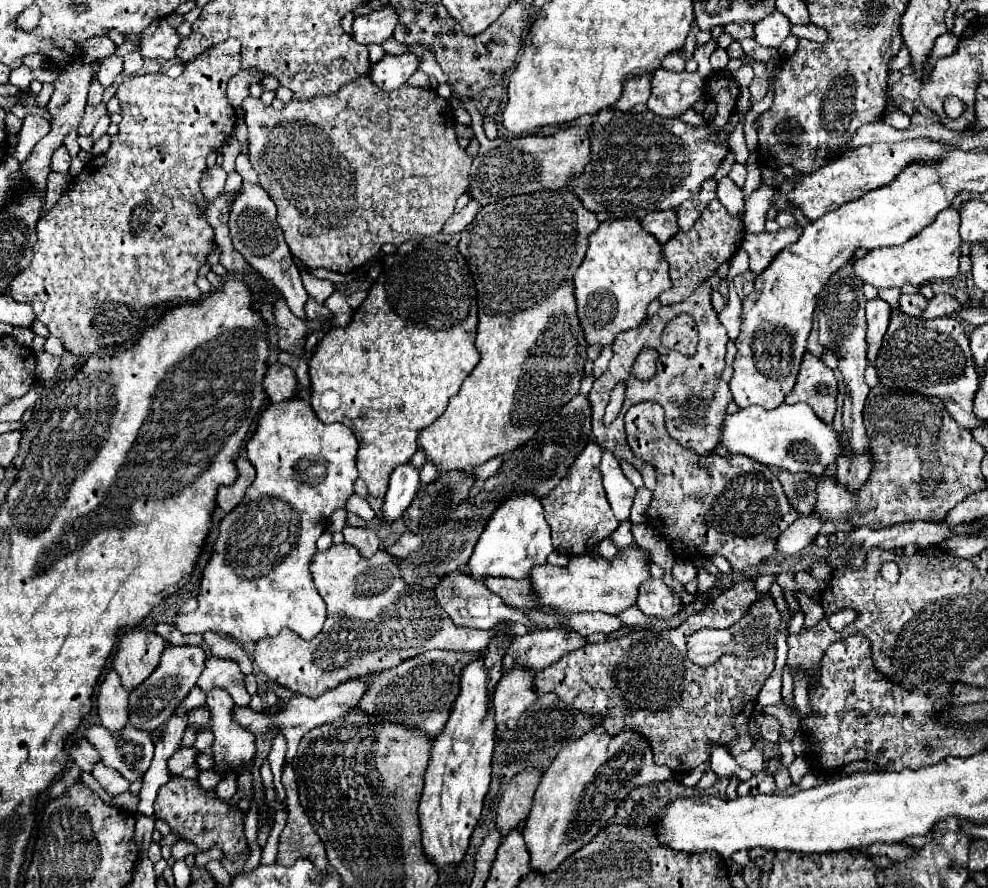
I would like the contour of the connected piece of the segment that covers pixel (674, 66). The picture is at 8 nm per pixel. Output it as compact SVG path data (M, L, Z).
M671 54L671 56L667 56L667 58L663 60L663 68L667 68L667 70L675 70L675 72L683 72L683 68L685 68L685 60L683 60L679 54Z

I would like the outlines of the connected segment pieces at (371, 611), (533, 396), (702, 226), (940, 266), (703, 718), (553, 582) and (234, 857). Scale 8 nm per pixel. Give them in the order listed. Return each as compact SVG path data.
M345 542L333 544L329 550L315 554L311 574L327 604L323 632L313 640L303 640L285 628L279 636L259 640L253 652L255 664L271 682L303 696L317 698L325 690L343 684L343 680L395 668L399 662L435 648L477 652L485 650L487 642L491 642L497 632L511 632L513 636L529 632L527 626L511 620L505 620L487 632L455 626L447 612L439 608L433 592L411 588L411 584L399 576L399 564L385 550L377 550L371 558L363 558L355 546Z
M559 188L559 190L541 190L541 192L533 192L533 194L519 194L519 196L505 198L503 202L487 204L487 206L483 206L477 212L475 220L461 232L459 252L467 260L467 266L471 268L471 276L473 276L473 280L477 284L479 324L477 324L477 340L475 340L475 344L477 344L477 350L481 354L481 360L475 366L475 370L467 376L467 380L463 382L459 394L449 400L449 404L447 404L445 412L439 416L439 420L435 420L431 426L427 426L419 434L419 446L425 450L427 458L433 460L443 470L473 470L475 466L481 466L483 462L487 462L493 456L501 456L501 454L507 454L507 452L515 450L517 446L521 446L527 440L531 440L531 436L535 436L535 432L547 420L551 420L551 416L555 416L555 412L559 412L559 408L563 408L563 404L567 404L571 398L575 398L579 394L579 384L581 384L583 366L585 366L587 342L585 342L585 336L583 336L583 330L579 326L579 318L577 318L577 312L575 312L573 274L577 272L577 268L581 266L581 262L585 258L587 236L591 232L595 232L597 226L599 226L597 216L593 212L585 210L583 204L579 202L579 198L573 196L567 188Z
M713 200L701 214L701 218L695 222L695 226L687 232L679 232L679 236L673 236L667 244L663 244L665 260L669 262L669 276L671 276L671 290L661 292L659 302L663 306L683 302L691 296L691 292L707 280L719 264L729 260L741 246L743 240L743 220L739 216L731 216L719 200Z
M945 208L939 216L931 222L931 226L923 228L919 236L913 236L901 246L887 246L871 250L863 258L853 258L855 274L875 288L895 288L905 284L925 284L935 280L947 280L957 274L959 268L959 250L961 236L959 236L959 214L953 208Z
M743 580L731 586L729 590L723 590L719 596L715 596L701 612L687 616L687 620L677 628L663 630L663 632L635 628L621 638L605 640L603 644L585 644L583 648L565 654L555 664L537 672L533 678L533 690L537 696L555 692L569 706L593 714L597 722L605 718L605 724L607 724L605 728L609 734L611 734L611 728L615 728L615 724L619 724L619 732L627 726L639 728L641 734L651 742L655 762L665 764L679 774L687 774L699 764L703 764L709 758L711 742L725 746L733 756L747 752L753 748L753 740L747 734L747 722L757 704L757 694L773 670L775 648L765 652L765 656L757 656L757 658L723 654L713 666L701 668L687 658L685 646L687 646L687 638L701 628L729 628L743 616L749 604L753 604L757 598L759 594L753 582Z
M629 548L625 552L619 552L611 562L605 558L593 558L589 554L571 558L569 566L551 566L541 564L535 566L529 574L533 596L539 604L539 608L527 608L523 614L535 622L541 630L551 628L565 628L567 632L573 632L571 626L567 626L567 618L555 618L555 614L573 614L573 612L591 612L591 610L603 610L607 614L621 614L625 608L633 606L637 600L637 588L641 582L649 578L647 564L649 554L639 548Z
M171 776L171 780L159 788L155 800L155 816L165 820L175 836L185 842L191 842L199 852L219 848L225 854L225 860L237 862L243 856L251 854L249 842L243 834L243 812L229 804L229 800L221 800L215 790L205 790L197 780L187 780L181 776Z

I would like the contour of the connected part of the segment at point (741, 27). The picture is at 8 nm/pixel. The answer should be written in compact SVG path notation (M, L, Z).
M735 22L735 24L727 24L723 28L725 34L733 36L735 40L745 40L745 38L753 38L753 24L751 22Z

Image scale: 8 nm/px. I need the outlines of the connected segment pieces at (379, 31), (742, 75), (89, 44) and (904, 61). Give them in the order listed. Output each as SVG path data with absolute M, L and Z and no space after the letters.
M385 4L381 10L371 10L365 16L357 16L353 22L353 38L359 44L383 44L393 36L397 24L395 8Z
M743 64L737 72L735 72L735 80L739 86L749 86L753 80L753 68L749 64Z
M95 36L83 42L83 56L85 58L107 58L115 52L115 44L107 36Z
M901 46L899 54L897 54L897 56L895 56L895 60L891 62L891 70L901 70L901 68L905 68L909 62L911 62L909 48L907 48L907 46Z

